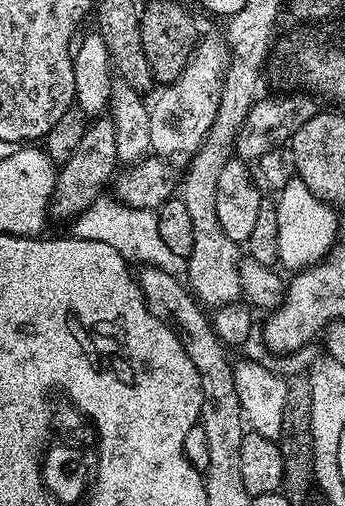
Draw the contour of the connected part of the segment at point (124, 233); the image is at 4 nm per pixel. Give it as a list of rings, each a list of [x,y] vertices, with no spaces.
[[[103,194],[83,213],[76,216],[70,226],[70,235],[74,239],[105,242],[105,246],[113,246],[113,250],[117,250],[129,262],[140,260],[140,265],[160,268],[165,270],[165,274],[178,278],[187,271],[186,259],[181,254],[173,254],[173,250],[169,250],[169,245],[161,239],[161,234],[157,231],[157,218],[152,209],[130,208],[120,200]]]

